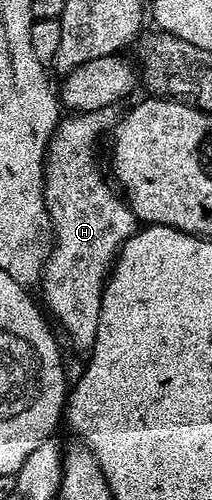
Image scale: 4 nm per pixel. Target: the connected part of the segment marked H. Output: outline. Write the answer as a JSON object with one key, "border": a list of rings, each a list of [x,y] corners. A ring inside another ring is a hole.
{"border":[[[110,107],[97,112],[65,115],[48,144],[48,159],[44,169],[44,201],[48,206],[48,217],[52,220],[54,243],[52,252],[44,263],[38,287],[44,291],[42,304],[50,316],[52,311],[51,319],[64,327],[64,332],[72,339],[74,347],[84,350],[91,350],[96,341],[98,318],[102,310],[102,294],[105,283],[113,271],[116,257],[120,255],[120,245],[138,230],[137,218],[129,208],[127,200],[111,183],[108,185],[104,181],[104,176],[100,173],[100,164],[96,161],[96,143],[104,131],[107,133],[115,125],[118,119],[116,111],[115,107]]]}

